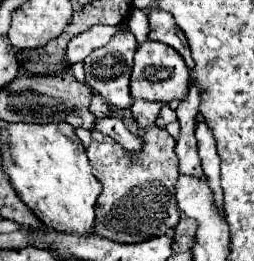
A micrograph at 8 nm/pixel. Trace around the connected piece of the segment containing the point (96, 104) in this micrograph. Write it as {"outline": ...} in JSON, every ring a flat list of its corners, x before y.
{"outline":[[97,94,93,96,89,110,91,110,91,112,97,116,97,118,103,118,103,116,111,116,111,108,109,108,107,100,105,100,105,98,101,98,101,96,97,96]]}

